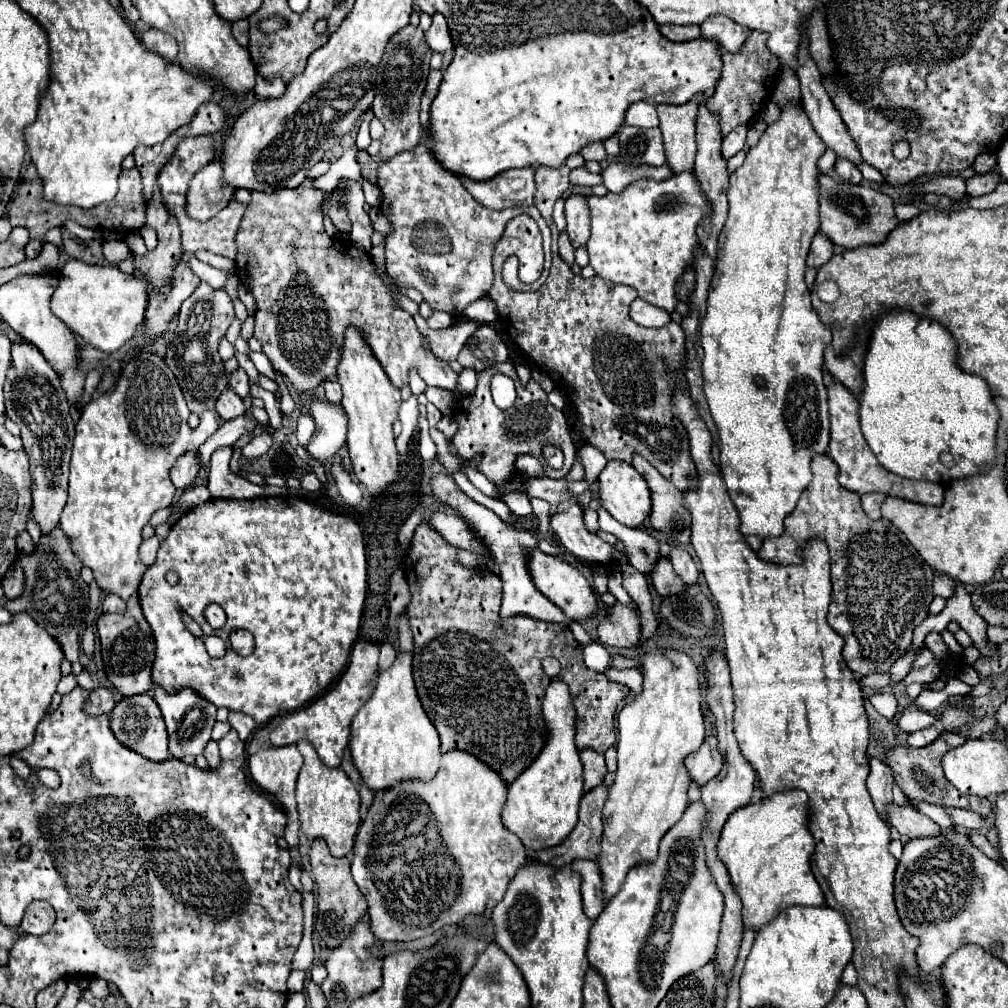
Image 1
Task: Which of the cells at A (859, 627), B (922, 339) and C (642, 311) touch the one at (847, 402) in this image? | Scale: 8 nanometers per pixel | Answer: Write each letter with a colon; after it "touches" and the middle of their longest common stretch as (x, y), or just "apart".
A: touches (838, 476)
B: touches (879, 461)
C: apart

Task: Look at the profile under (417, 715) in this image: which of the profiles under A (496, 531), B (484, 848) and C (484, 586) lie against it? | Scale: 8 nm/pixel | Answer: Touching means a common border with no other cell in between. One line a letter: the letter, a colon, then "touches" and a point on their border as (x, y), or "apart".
A: apart
B: touches (414, 779)
C: touches (422, 705)

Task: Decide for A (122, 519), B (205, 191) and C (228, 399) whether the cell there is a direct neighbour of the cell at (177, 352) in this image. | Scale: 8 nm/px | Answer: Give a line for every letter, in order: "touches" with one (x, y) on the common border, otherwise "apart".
A: touches (178, 384)
B: apart
C: touches (218, 398)

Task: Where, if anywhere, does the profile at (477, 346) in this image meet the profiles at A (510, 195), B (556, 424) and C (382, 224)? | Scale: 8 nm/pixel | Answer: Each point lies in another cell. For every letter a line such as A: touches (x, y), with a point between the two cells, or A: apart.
A: apart
B: touches (492, 366)
C: apart

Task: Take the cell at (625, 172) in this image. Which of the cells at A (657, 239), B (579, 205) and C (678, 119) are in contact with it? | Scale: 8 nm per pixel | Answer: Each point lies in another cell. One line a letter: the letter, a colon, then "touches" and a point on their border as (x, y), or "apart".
A: touches (639, 179)
B: apart
C: touches (669, 167)

